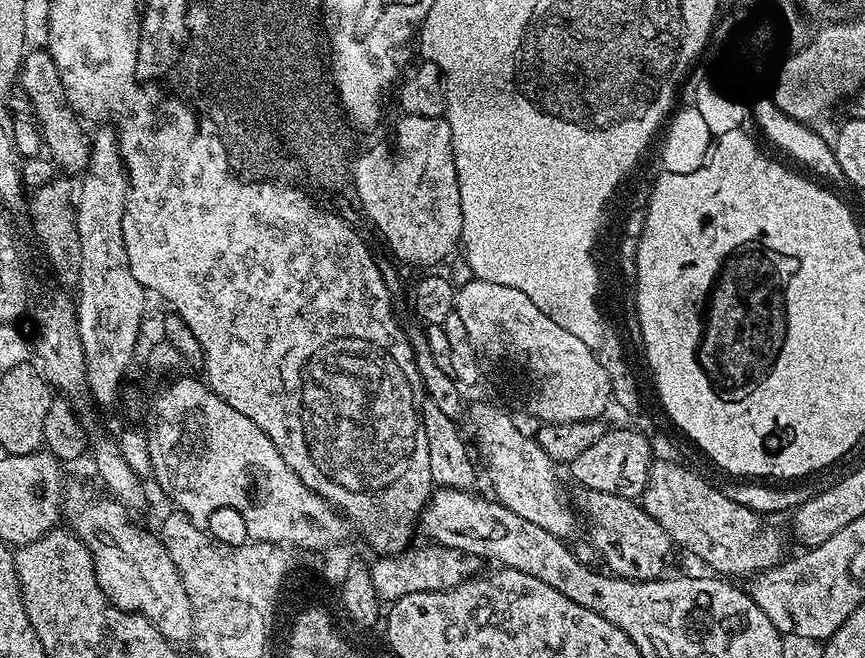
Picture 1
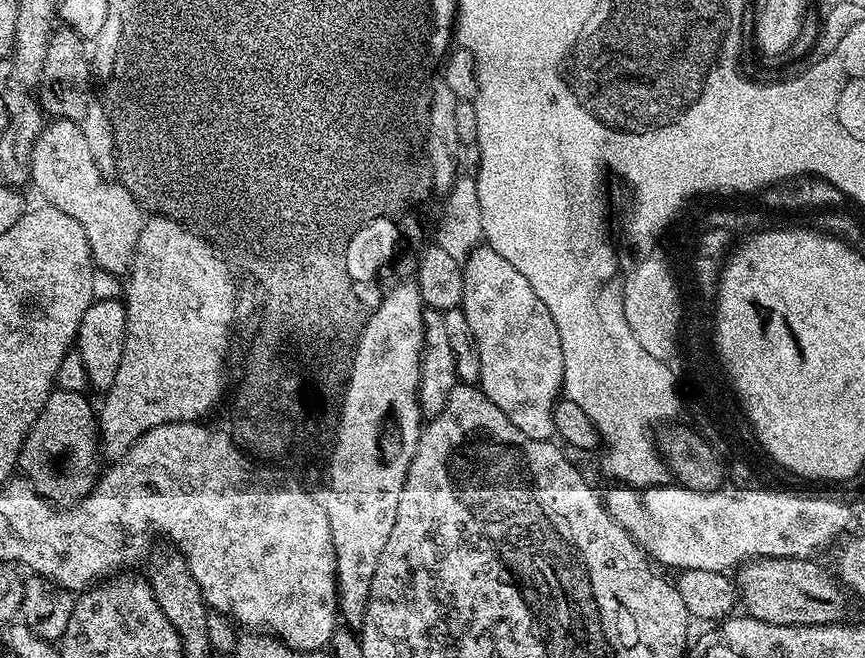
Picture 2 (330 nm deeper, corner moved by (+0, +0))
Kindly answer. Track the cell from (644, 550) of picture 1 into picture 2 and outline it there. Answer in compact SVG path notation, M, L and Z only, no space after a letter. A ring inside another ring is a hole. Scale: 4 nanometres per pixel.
M812 558L745 560L734 572L739 607L756 620L778 626L841 623L847 617L844 615L848 612L849 597L845 589L829 573L828 577L816 563Z

